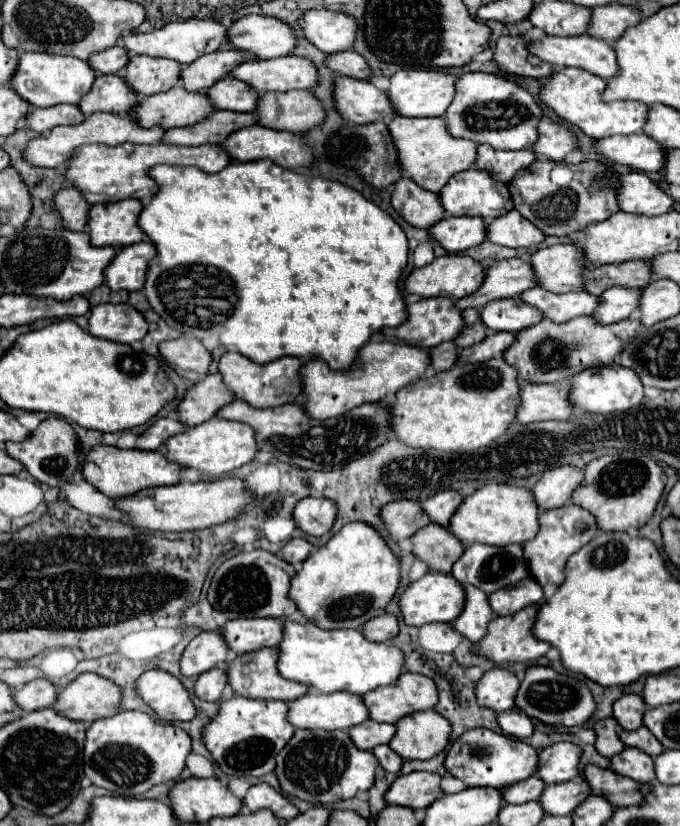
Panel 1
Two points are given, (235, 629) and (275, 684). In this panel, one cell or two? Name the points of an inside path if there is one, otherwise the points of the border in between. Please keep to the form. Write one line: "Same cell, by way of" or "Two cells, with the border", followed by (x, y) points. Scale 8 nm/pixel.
Two cells, with the border (240, 655), (242, 655), (243, 653), (255, 652), (256, 650), (262, 648), (274, 646), (279, 647)

